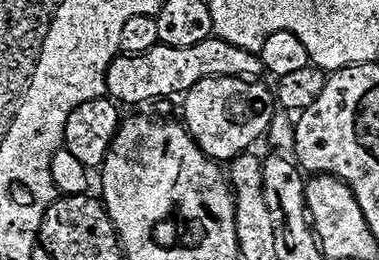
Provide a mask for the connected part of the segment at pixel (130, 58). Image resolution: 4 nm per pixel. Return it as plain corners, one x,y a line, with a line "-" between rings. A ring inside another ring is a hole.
213,35
202,43
194,43
190,47
170,47
158,43
141,53
120,53
108,64
104,84
107,96
120,103
125,101
128,105
136,105
139,101
152,101
155,97
168,97
171,93
183,95
188,92
190,87
194,87
194,83
198,83
198,79
218,75
256,79
261,76
261,73
262,66
257,54
246,51
242,47
234,47
234,43
226,43
221,37

